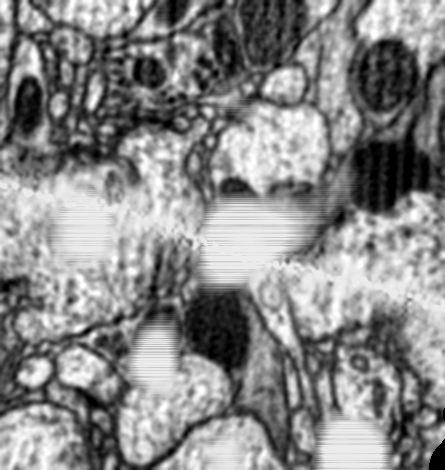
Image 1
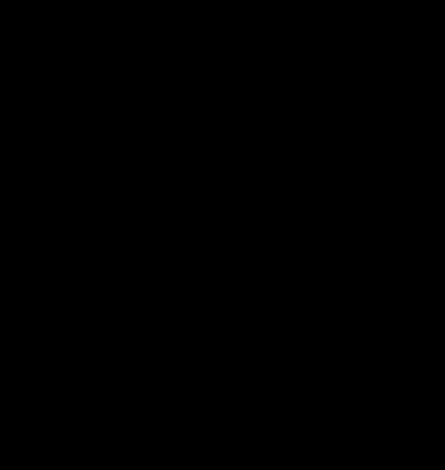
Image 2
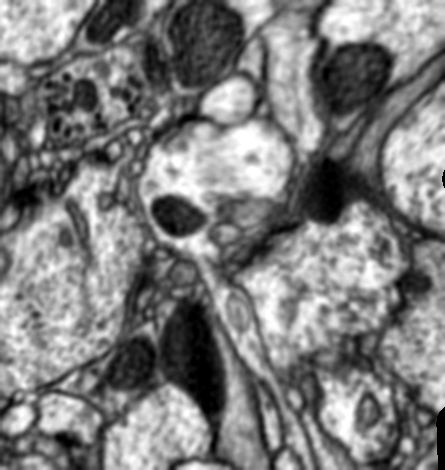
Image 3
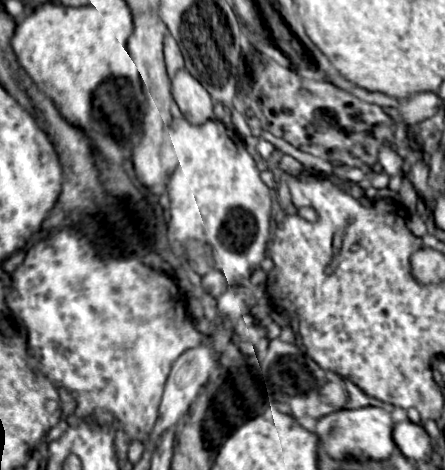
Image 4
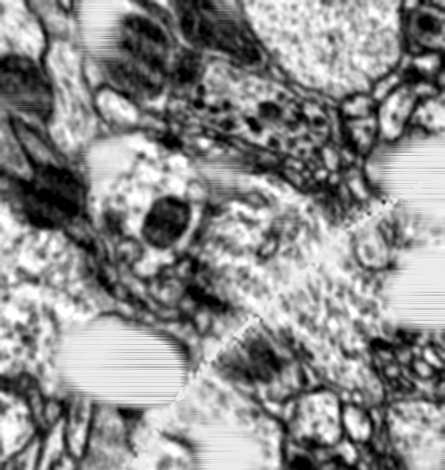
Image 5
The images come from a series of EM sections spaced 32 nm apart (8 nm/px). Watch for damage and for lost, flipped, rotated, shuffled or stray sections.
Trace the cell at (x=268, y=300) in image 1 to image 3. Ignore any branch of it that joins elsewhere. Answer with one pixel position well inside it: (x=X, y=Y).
(x=199, y=167)

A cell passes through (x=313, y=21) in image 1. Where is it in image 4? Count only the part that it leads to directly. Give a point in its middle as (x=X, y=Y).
(x=206, y=28)

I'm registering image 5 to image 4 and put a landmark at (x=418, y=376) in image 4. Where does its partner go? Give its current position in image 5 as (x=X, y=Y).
(x=359, y=359)

